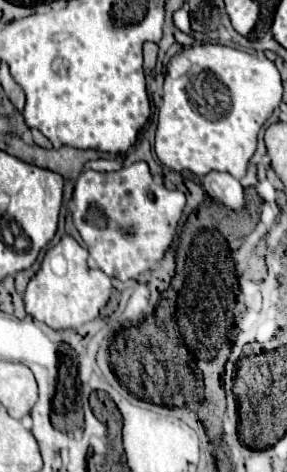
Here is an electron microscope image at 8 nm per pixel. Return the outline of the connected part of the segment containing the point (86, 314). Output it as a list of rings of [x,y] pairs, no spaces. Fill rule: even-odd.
[[[63,235],[61,241],[45,253],[39,271],[31,277],[23,293],[25,311],[55,331],[75,329],[93,321],[111,297],[111,277],[99,269],[91,269],[87,257],[89,253],[85,247],[71,235]]]

